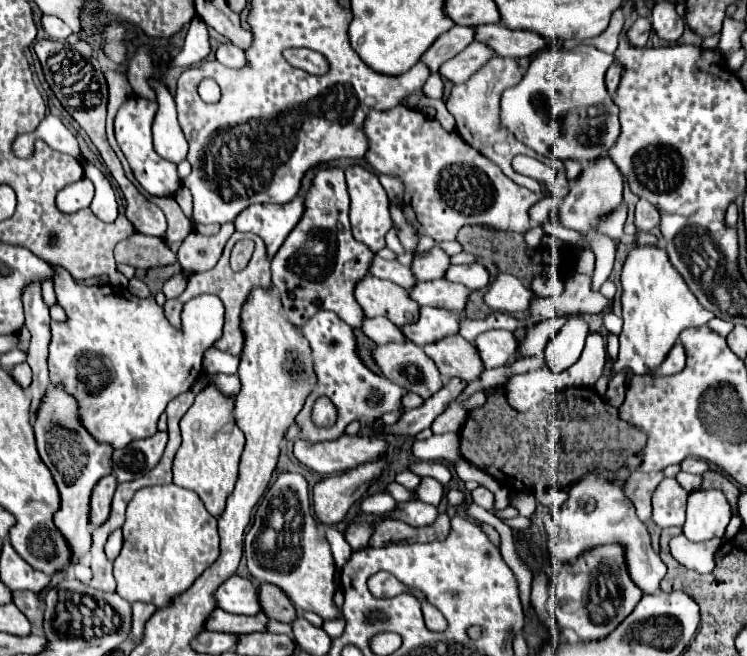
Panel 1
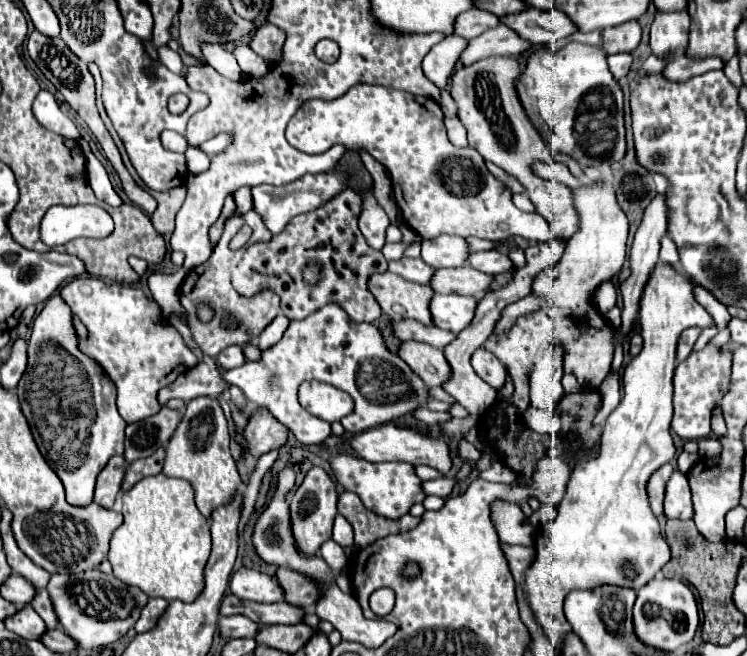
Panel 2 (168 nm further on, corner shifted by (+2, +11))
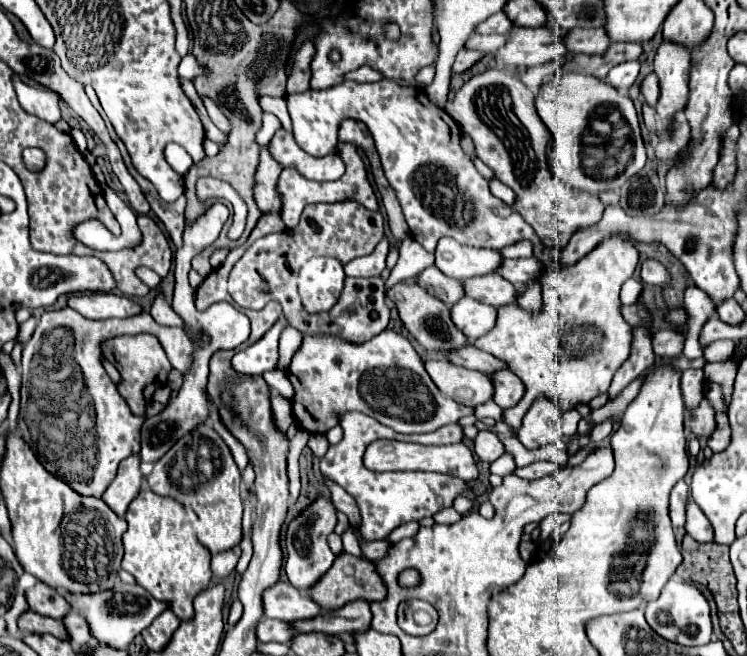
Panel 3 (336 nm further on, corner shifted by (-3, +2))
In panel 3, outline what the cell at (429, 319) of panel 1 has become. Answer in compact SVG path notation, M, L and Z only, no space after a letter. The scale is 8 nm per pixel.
M469 297L459 299L451 307L451 321L461 333L465 333L469 341L475 341L487 331L491 331L495 325L495 319L497 319L495 307L479 301L471 301Z

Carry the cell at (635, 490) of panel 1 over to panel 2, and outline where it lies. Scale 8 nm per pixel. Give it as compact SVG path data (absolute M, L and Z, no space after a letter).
M666 464L662 466L660 470L656 470L652 474L652 478L648 480L648 496L650 496L650 508L656 516L662 516L664 514L664 488L666 488L666 482L668 482L668 476L672 476L674 468L672 464Z

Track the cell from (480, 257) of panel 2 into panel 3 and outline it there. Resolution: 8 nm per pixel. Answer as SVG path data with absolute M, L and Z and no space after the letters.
M529 257L529 259L505 259L495 273L499 273L503 279L511 281L517 287L517 285L525 285L533 277L539 277L541 275L539 267L543 269L543 265L535 257Z

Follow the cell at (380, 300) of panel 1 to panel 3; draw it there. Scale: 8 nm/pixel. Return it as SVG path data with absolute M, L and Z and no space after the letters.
M397 283L393 285L387 293L387 299L395 305L397 313L399 313L399 319L403 321L403 325L407 327L407 331L427 349L427 351L451 351L451 349L457 349L457 347L463 347L465 343L469 343L465 339L465 335L455 329L453 321L449 319L449 307L439 301L437 297L431 297L425 289L421 289L419 285L411 285L411 283Z

